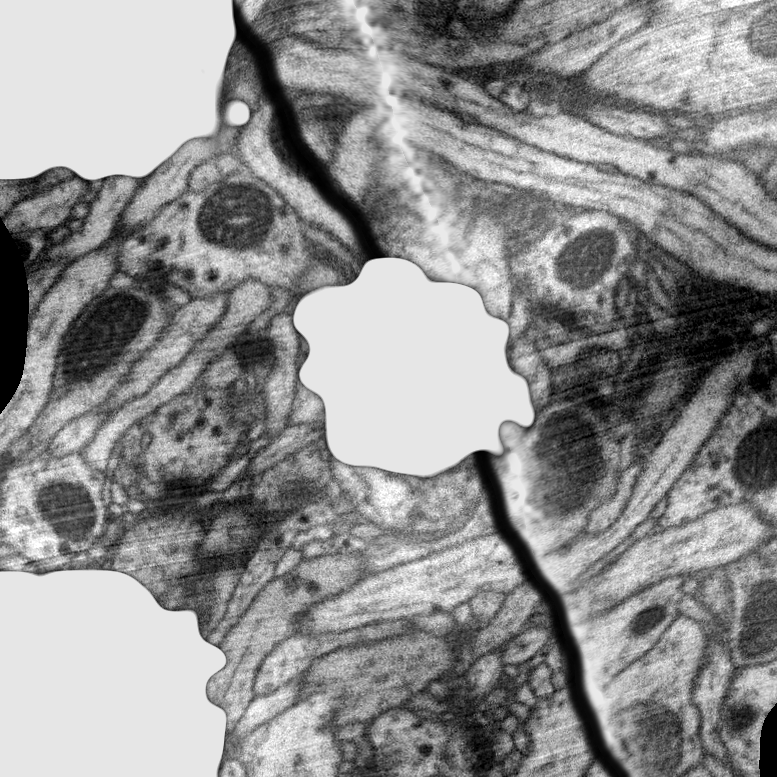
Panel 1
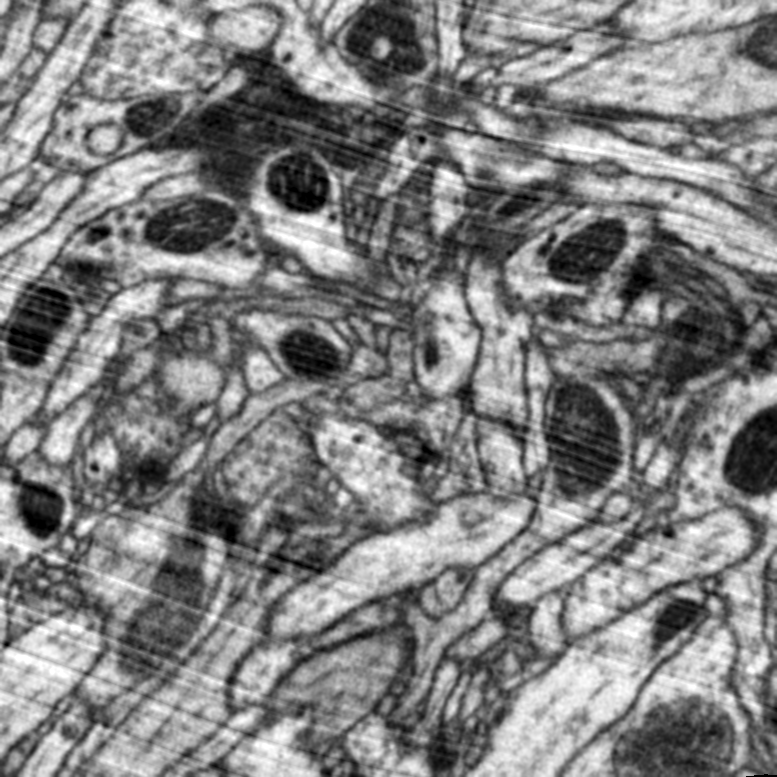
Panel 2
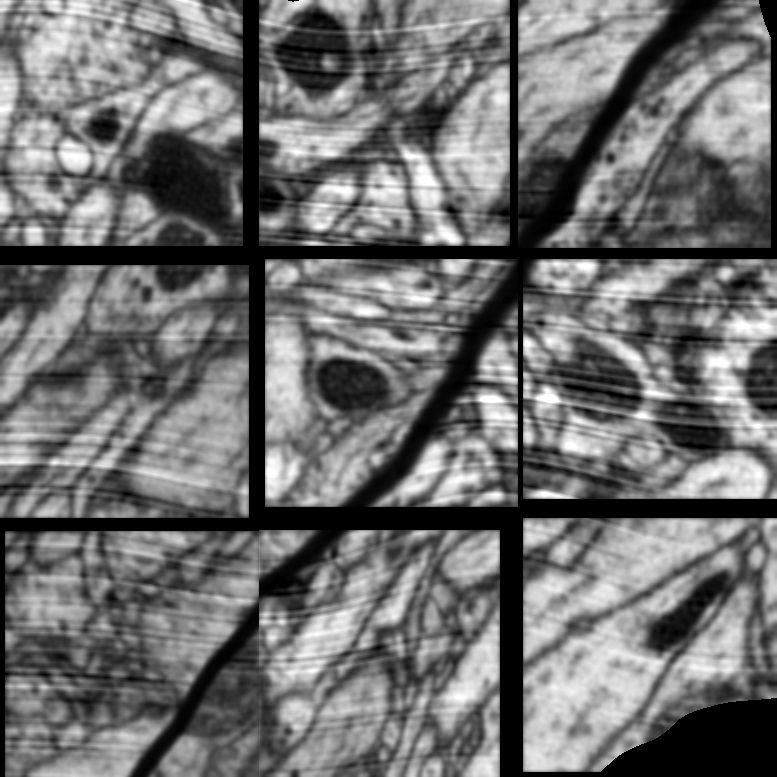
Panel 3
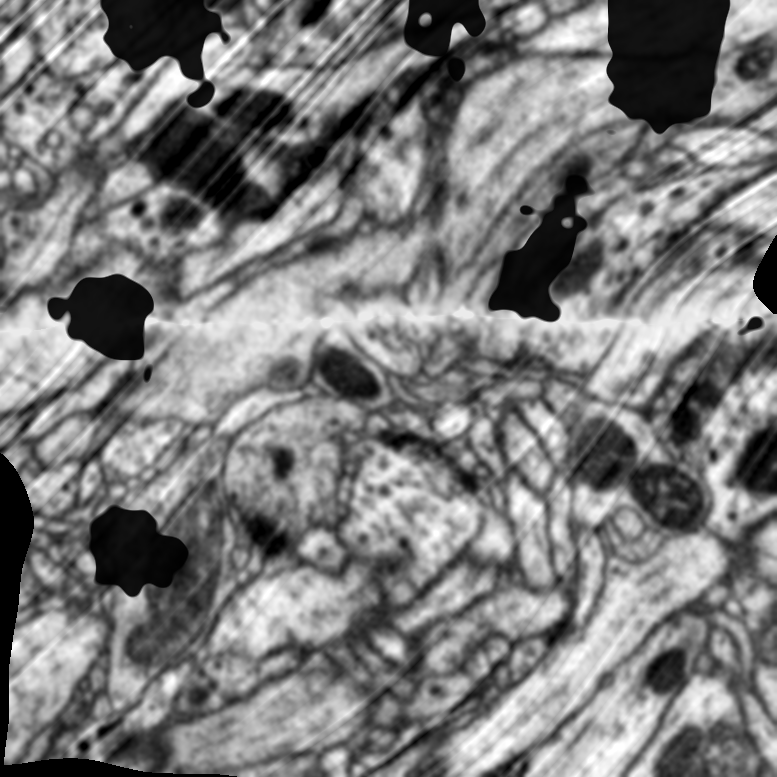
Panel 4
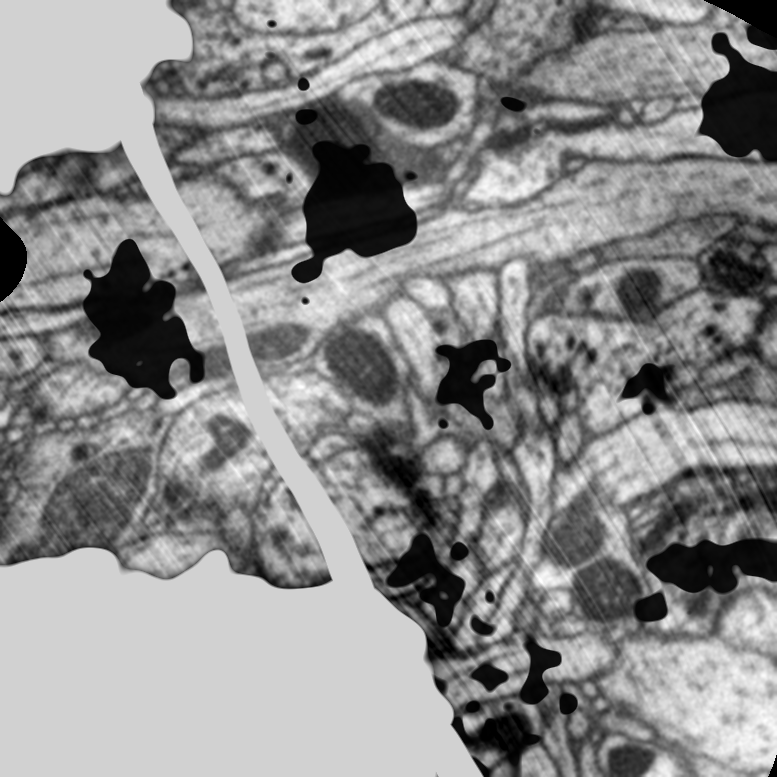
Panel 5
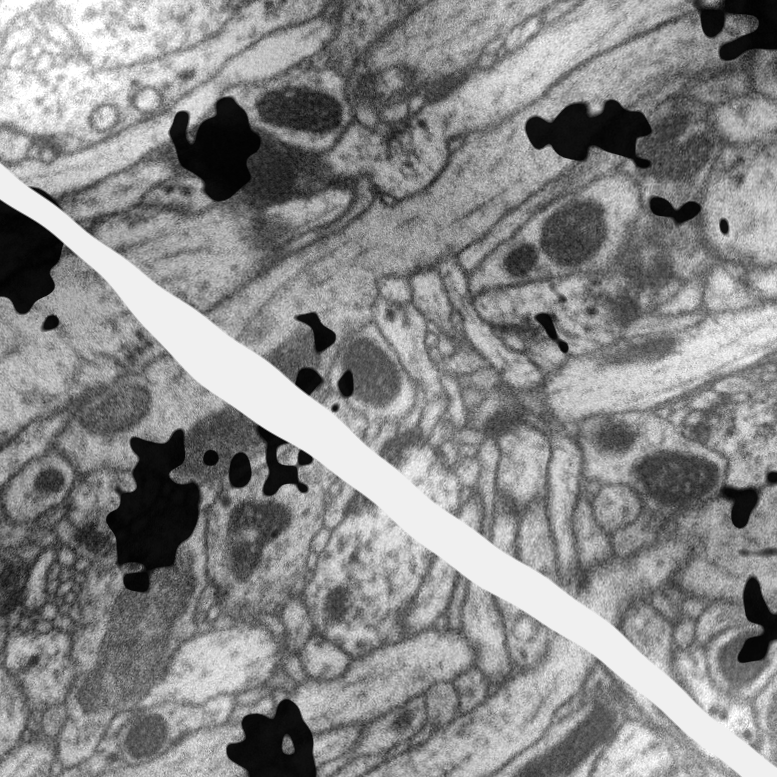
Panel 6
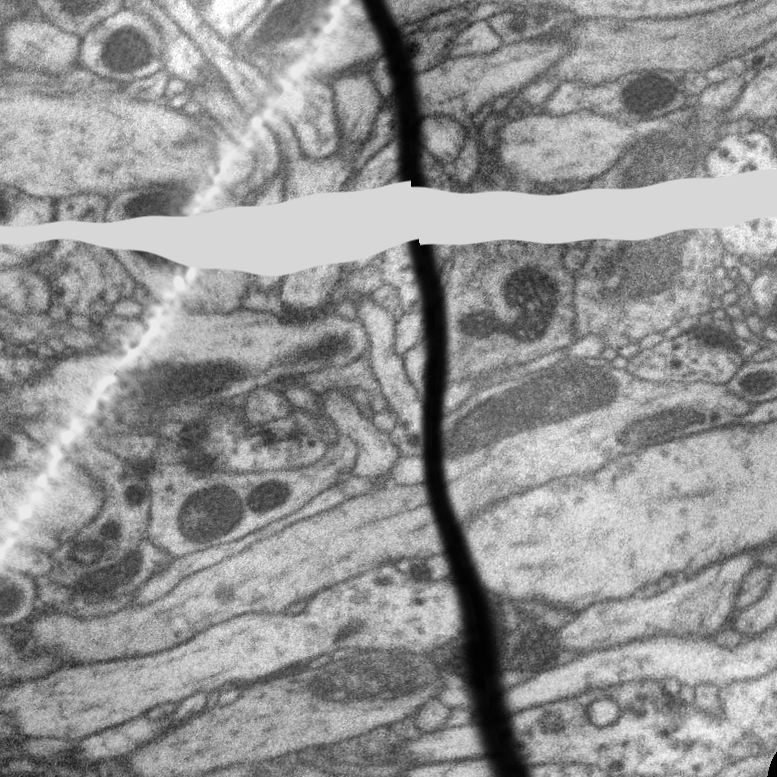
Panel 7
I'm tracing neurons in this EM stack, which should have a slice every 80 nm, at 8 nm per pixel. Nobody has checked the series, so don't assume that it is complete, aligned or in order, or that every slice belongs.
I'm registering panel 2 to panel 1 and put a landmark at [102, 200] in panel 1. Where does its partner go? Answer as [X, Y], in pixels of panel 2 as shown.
[54, 189]

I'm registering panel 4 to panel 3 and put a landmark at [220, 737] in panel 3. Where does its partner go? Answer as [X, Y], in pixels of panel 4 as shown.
[153, 665]

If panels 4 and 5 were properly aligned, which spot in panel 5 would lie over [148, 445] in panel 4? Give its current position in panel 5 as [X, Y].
[97, 390]

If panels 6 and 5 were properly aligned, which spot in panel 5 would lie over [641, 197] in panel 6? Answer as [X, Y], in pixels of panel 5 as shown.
[699, 287]

